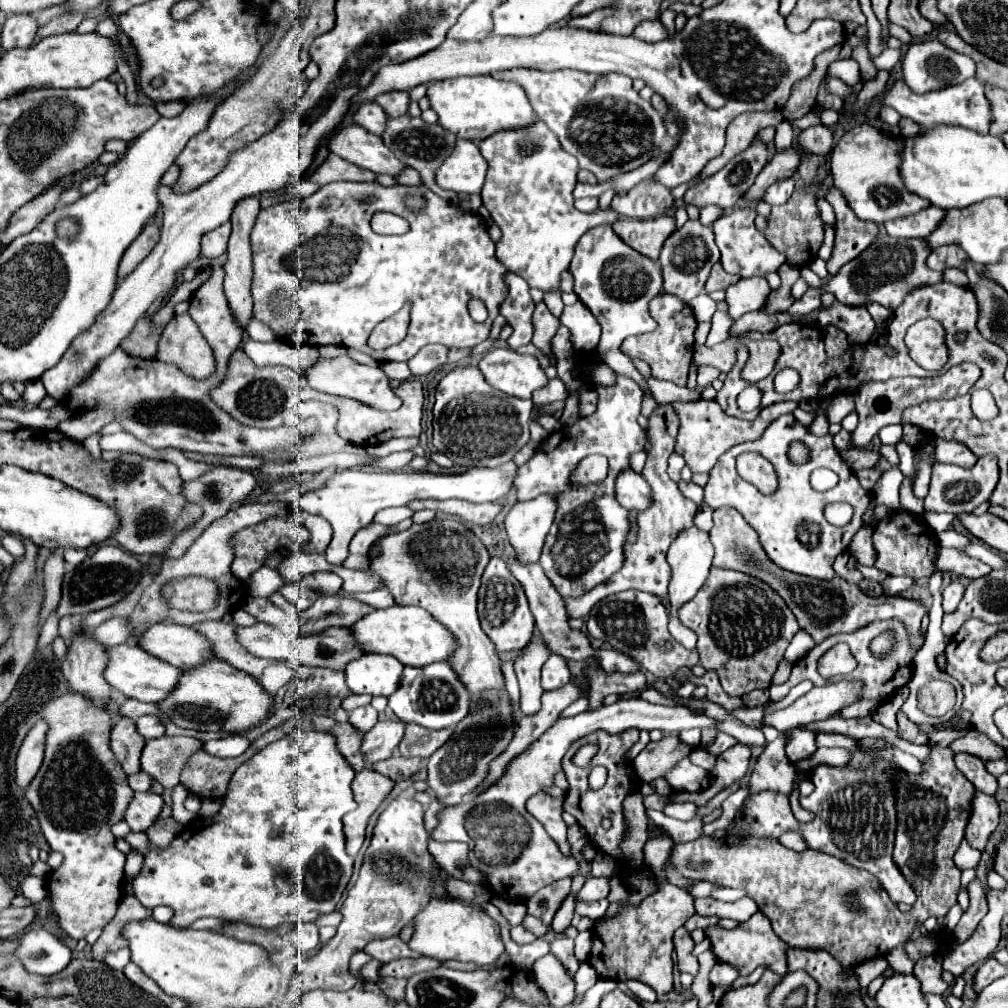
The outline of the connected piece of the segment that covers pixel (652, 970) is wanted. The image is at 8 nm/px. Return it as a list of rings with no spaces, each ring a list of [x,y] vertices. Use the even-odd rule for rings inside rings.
[[[666,834],[648,839],[643,848],[645,864],[660,881],[656,893],[644,899],[640,907],[628,907],[628,911],[620,911],[620,915],[612,915],[612,919],[600,917],[594,923],[594,947],[588,963],[596,969],[598,977],[622,983],[636,979],[650,985],[658,995],[666,995],[672,989],[672,933],[694,915],[694,899],[684,889],[666,883],[664,864],[673,845],[672,838]]]

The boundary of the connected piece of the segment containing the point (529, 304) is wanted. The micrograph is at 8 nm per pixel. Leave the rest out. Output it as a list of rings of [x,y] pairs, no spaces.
[[[508,273],[506,283],[510,287],[510,295],[500,305],[500,313],[508,319],[508,323],[514,329],[512,337],[506,343],[512,349],[518,349],[522,345],[528,345],[530,343],[530,337],[534,335],[532,315],[534,315],[536,303],[532,301],[530,287],[528,287],[528,283],[522,277],[518,277],[516,273]]]

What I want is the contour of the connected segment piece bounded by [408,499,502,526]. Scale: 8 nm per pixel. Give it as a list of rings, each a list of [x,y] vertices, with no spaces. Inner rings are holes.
[[[416,499],[416,501],[410,501],[408,507],[412,511],[422,511],[422,509],[433,509],[434,511],[442,511],[450,513],[461,518],[464,522],[472,522],[467,524],[474,525],[490,525],[492,519],[496,517],[502,510],[502,507],[498,503],[472,503],[464,500],[450,499],[447,502],[434,501],[434,499]],[[425,501],[425,507],[424,503]]]

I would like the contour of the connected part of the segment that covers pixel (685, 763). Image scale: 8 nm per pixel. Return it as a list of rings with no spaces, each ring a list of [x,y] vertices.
[[[684,757],[680,763],[676,763],[676,767],[672,767],[672,771],[664,775],[664,779],[670,783],[674,791],[686,791],[686,793],[704,791],[712,783],[712,775],[706,769],[696,767],[690,761],[690,757]]]

